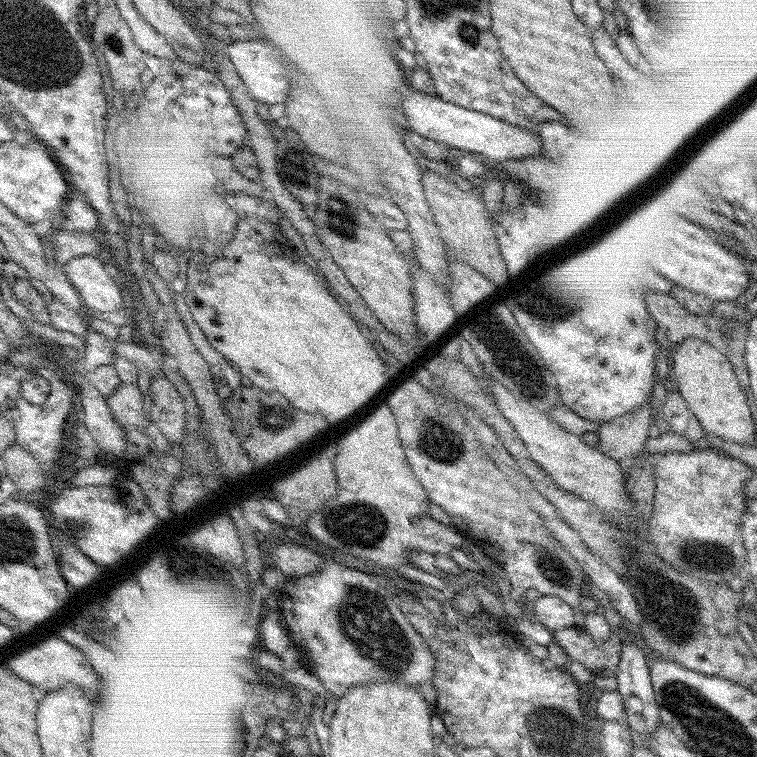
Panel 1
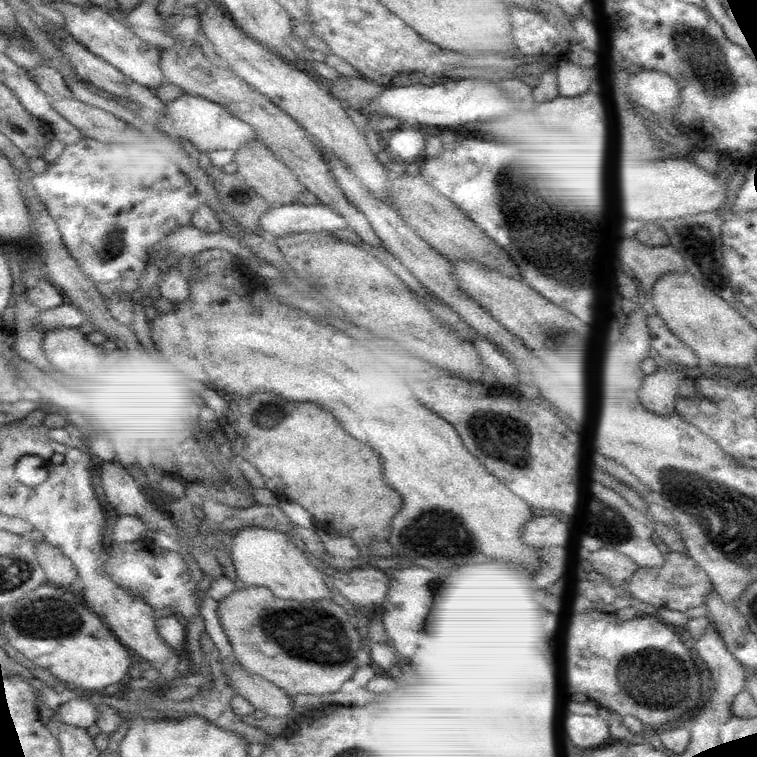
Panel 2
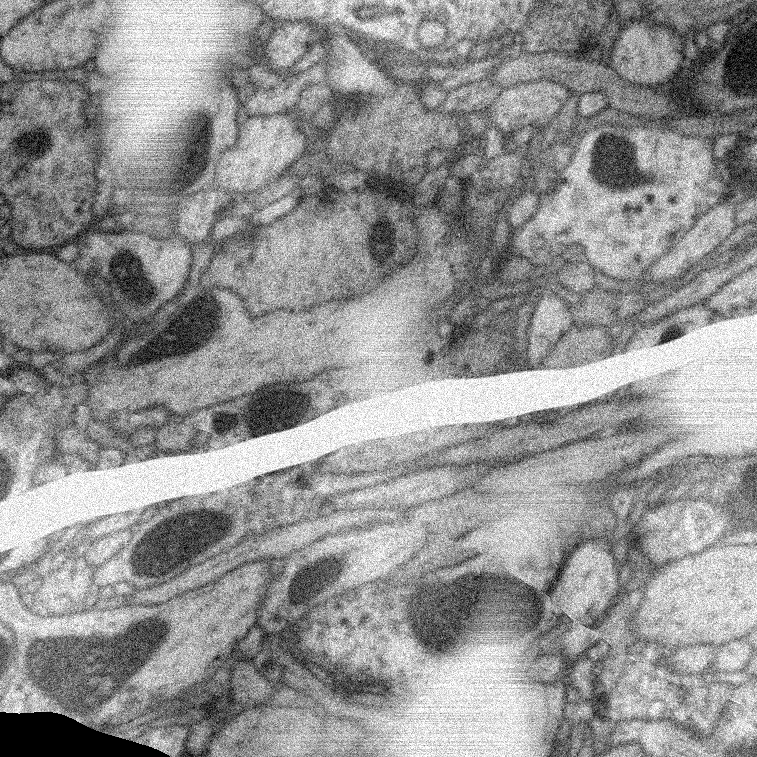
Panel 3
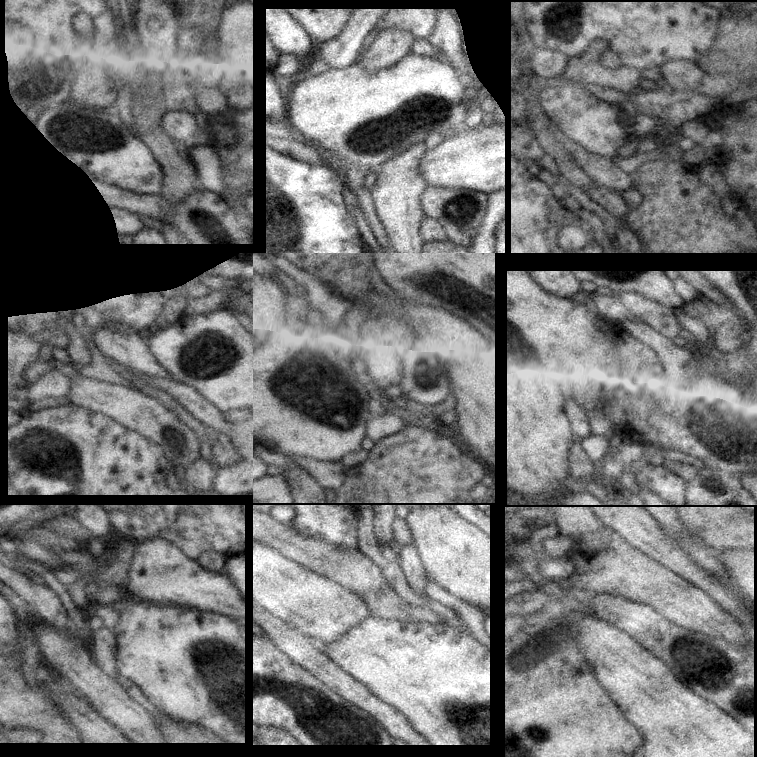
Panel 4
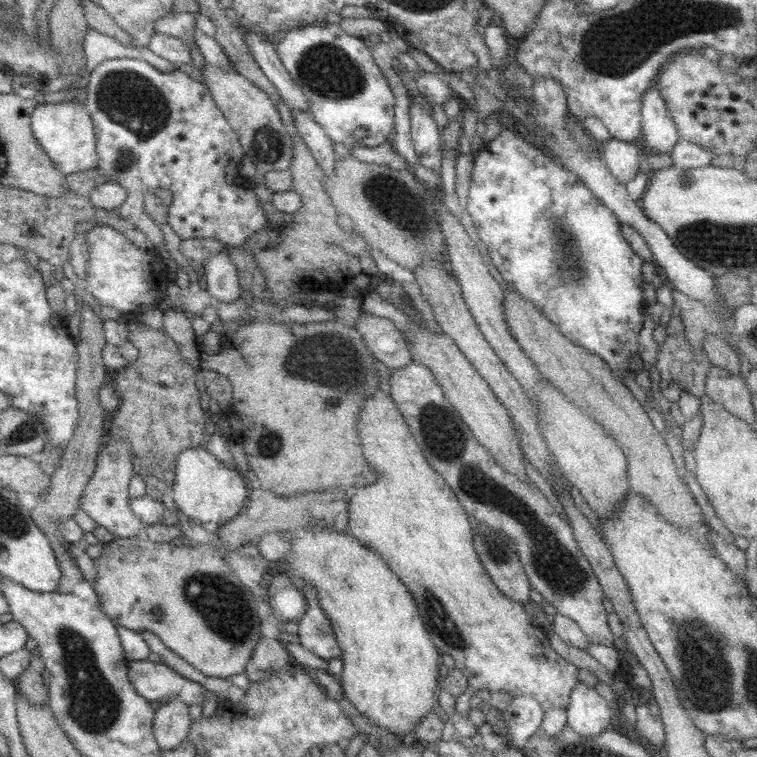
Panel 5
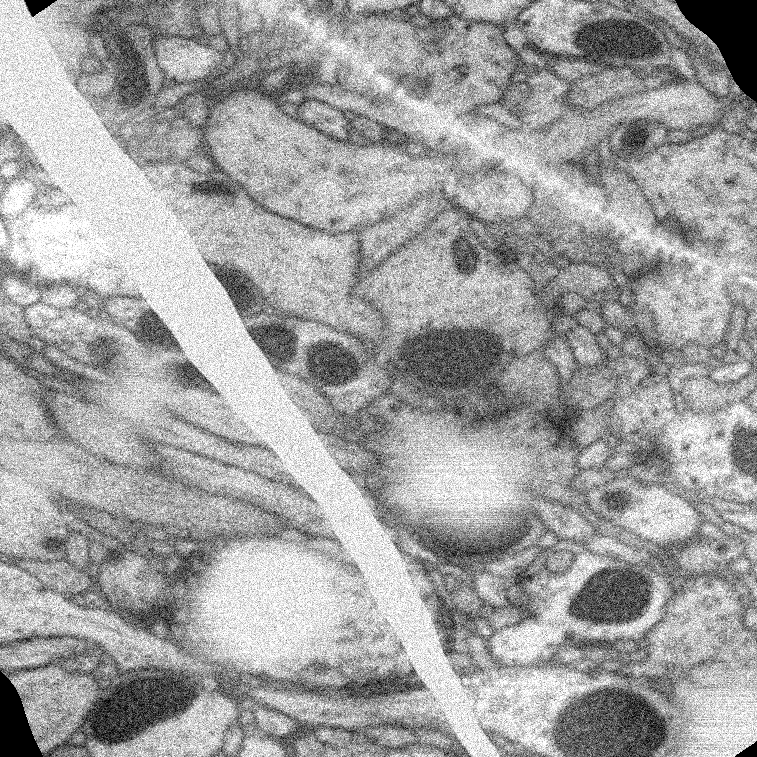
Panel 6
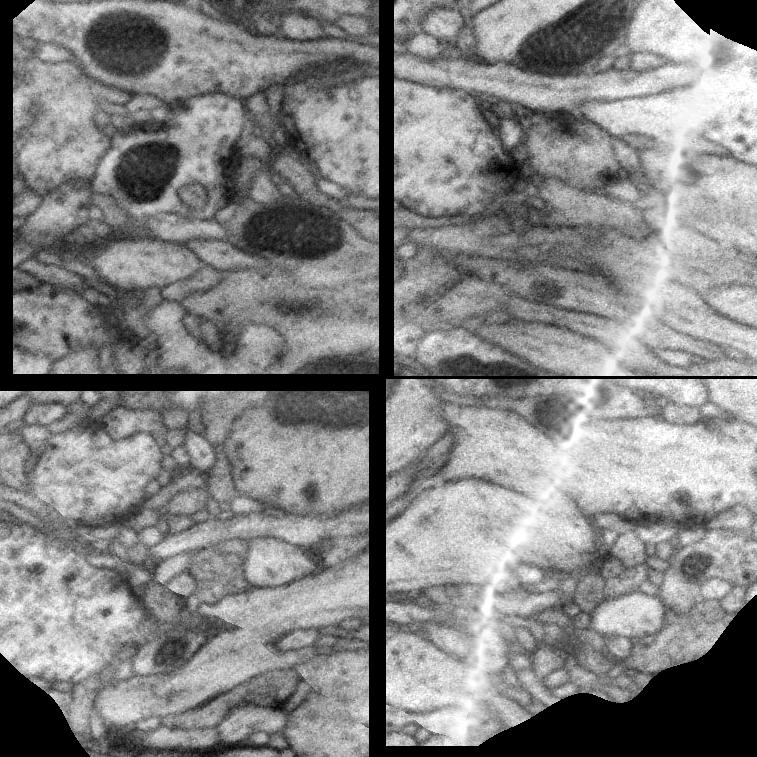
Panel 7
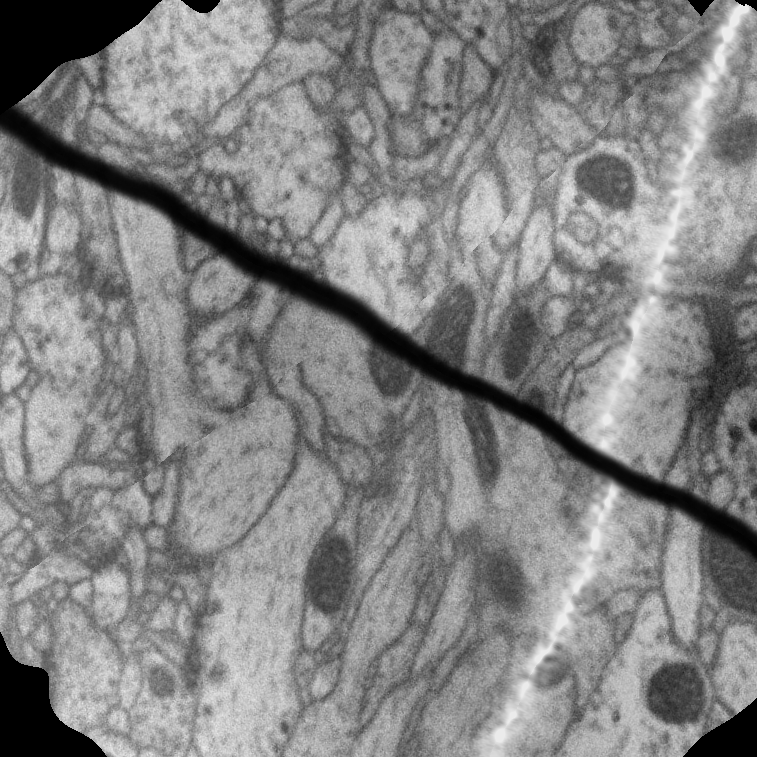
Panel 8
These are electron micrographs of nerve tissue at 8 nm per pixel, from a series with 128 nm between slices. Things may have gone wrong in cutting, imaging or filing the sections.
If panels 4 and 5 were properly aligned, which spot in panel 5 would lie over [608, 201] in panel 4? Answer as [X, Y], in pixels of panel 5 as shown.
[101, 346]

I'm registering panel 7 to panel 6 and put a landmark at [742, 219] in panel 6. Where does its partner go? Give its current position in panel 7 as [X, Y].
[51, 592]

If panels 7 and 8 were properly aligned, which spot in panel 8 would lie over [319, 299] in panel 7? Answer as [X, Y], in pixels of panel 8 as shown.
[455, 355]

